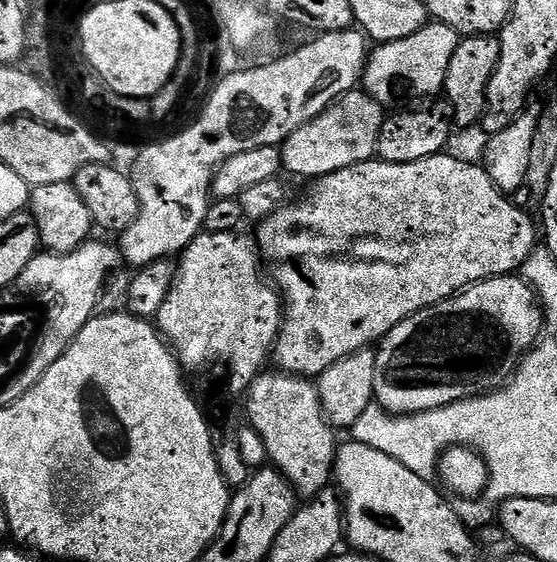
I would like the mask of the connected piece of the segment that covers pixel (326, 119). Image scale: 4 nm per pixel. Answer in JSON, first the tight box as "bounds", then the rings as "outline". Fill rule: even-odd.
{"bounds":[280,90,383,181],"outline":[[[365,90],[349,91],[328,109],[324,109],[324,113],[296,129],[296,133],[292,133],[292,137],[288,137],[280,145],[282,166],[287,172],[290,170],[294,175],[303,175],[306,181],[313,181],[375,158],[383,118],[383,104],[377,103]]]}

